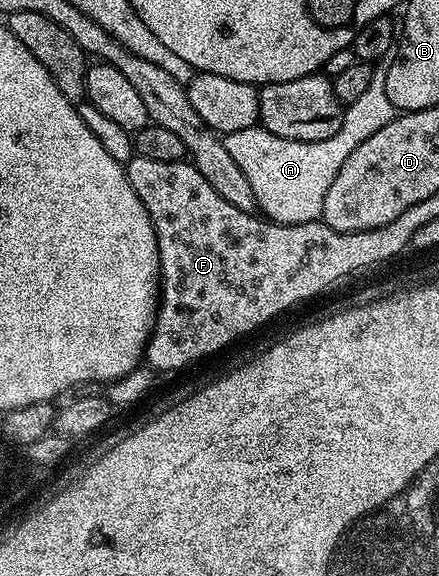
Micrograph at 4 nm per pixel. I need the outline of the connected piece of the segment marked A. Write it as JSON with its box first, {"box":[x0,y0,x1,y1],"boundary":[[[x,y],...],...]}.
{"box":[223,62,398,224],"boundary":[[[380,62],[373,67],[370,86],[366,86],[362,98],[345,107],[338,134],[330,134],[330,138],[318,142],[302,142],[278,138],[278,134],[270,134],[257,126],[227,133],[223,142],[226,150],[230,150],[230,158],[234,158],[242,174],[246,174],[257,209],[278,224],[305,224],[321,219],[326,190],[330,190],[330,182],[338,178],[342,162],[346,162],[346,158],[350,158],[350,154],[354,154],[370,134],[378,134],[378,130],[397,115],[398,110],[390,102],[388,93],[388,64]]]}

